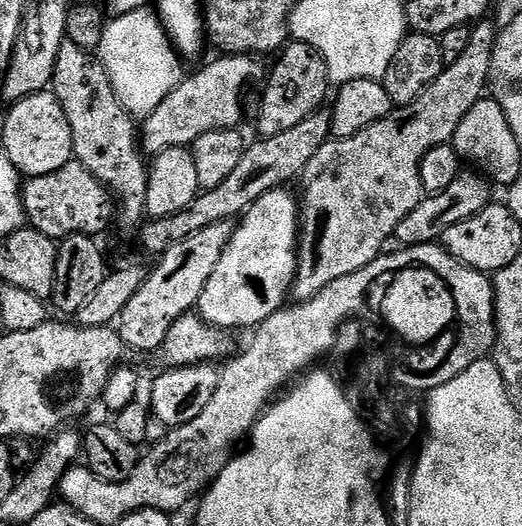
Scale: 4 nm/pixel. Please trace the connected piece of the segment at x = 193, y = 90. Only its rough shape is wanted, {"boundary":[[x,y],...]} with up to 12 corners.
{"boundary":[[218,55],[140,125],[143,154],[237,129],[257,56]]}

